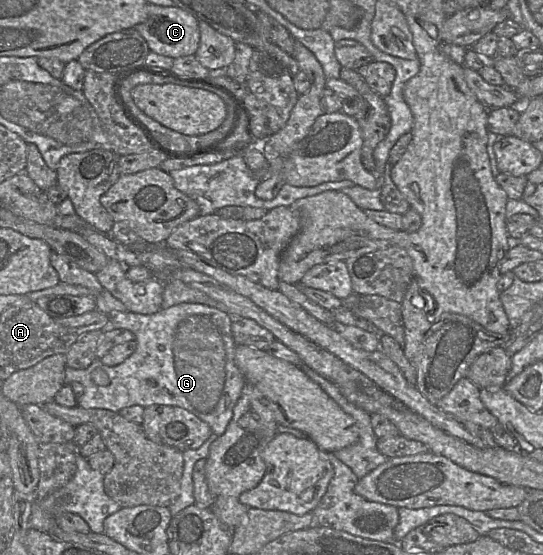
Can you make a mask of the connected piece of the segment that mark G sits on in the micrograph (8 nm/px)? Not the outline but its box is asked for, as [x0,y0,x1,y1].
[64,303,245,517]

